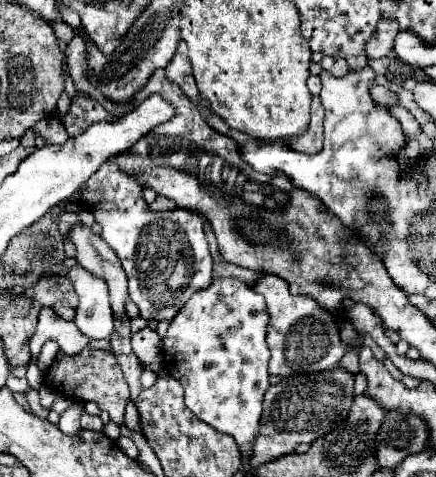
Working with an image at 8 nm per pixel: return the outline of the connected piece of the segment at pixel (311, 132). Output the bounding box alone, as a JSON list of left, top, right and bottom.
[290,97,324,153]

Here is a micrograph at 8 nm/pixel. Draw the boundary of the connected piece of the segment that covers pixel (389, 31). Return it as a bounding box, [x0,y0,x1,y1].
[366,21,398,59]

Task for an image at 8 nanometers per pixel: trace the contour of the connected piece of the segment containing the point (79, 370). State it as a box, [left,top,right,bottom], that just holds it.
[44,347,130,425]

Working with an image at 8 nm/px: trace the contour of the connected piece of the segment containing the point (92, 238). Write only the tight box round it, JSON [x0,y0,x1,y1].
[70,223,130,323]

